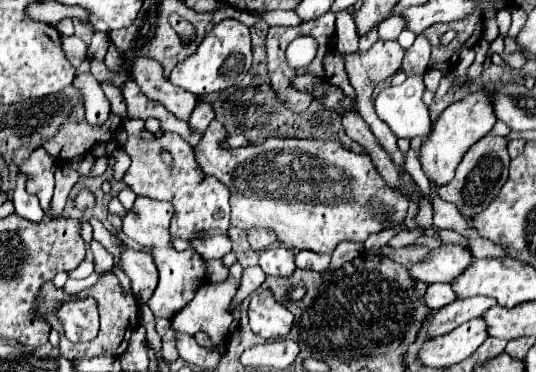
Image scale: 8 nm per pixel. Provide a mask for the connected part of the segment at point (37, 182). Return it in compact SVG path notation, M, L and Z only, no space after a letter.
M44 148L36 149L27 160L23 160L19 164L19 170L27 173L29 181L26 190L31 194L36 194L39 198L41 207L45 215L49 218L58 218L50 211L52 199L52 191L50 185L54 185L54 173L58 168L59 163L55 158L49 156Z

